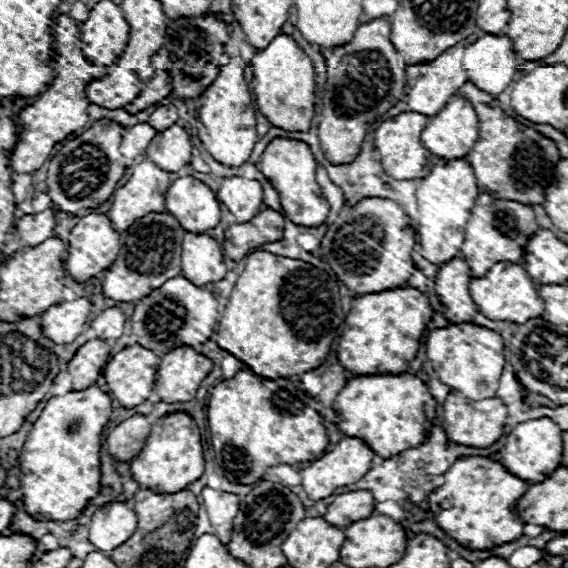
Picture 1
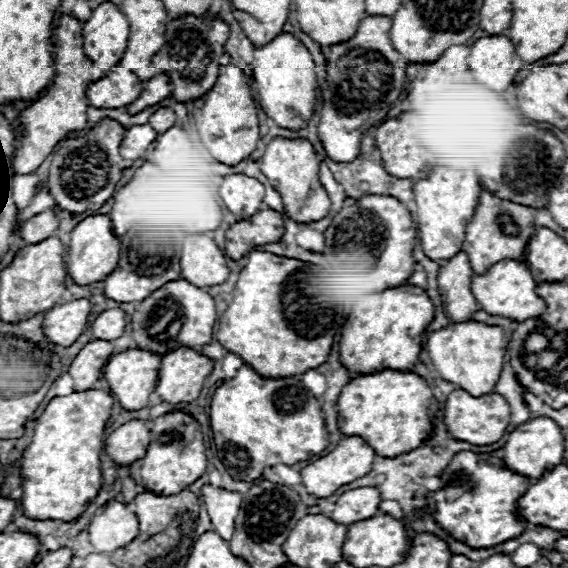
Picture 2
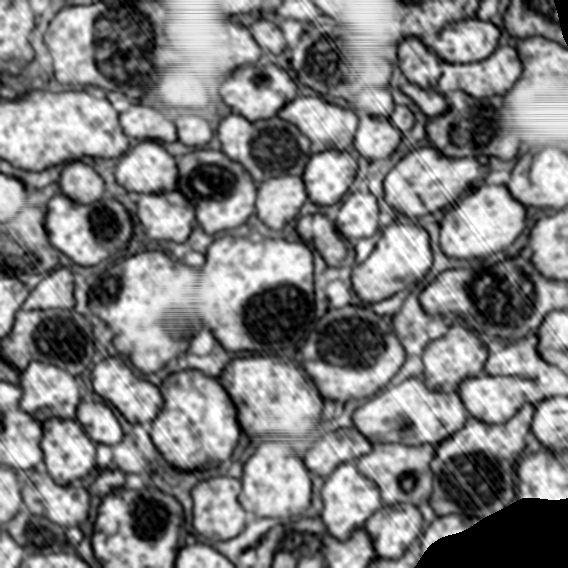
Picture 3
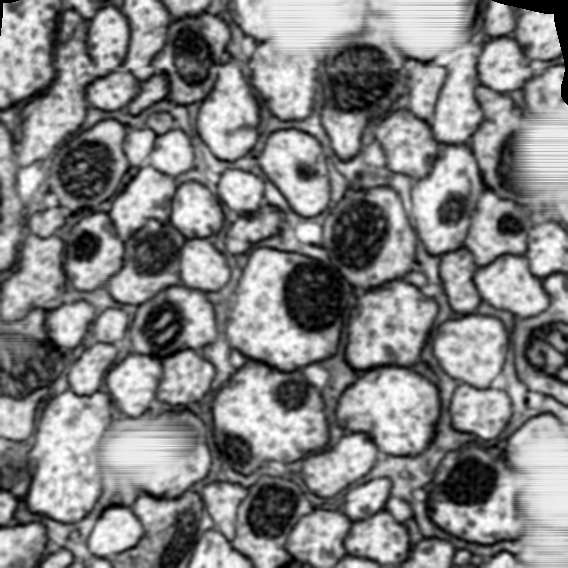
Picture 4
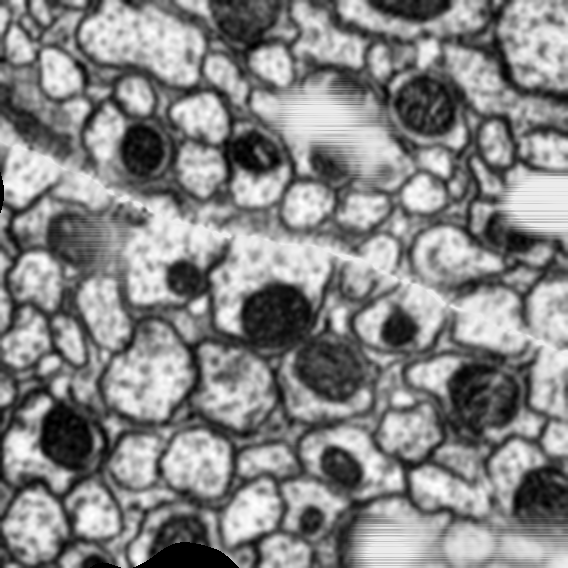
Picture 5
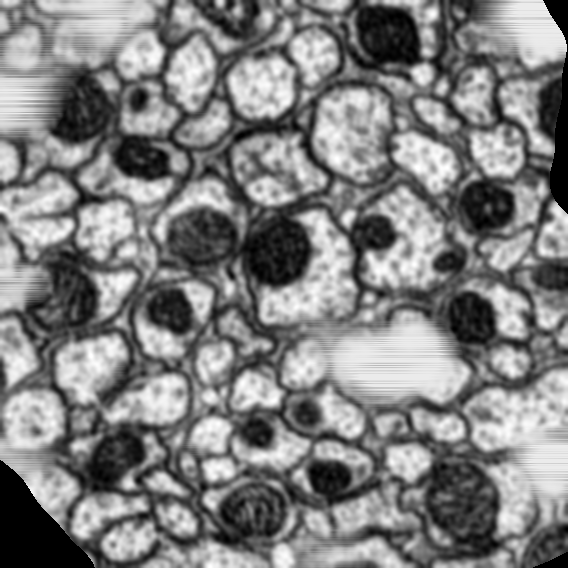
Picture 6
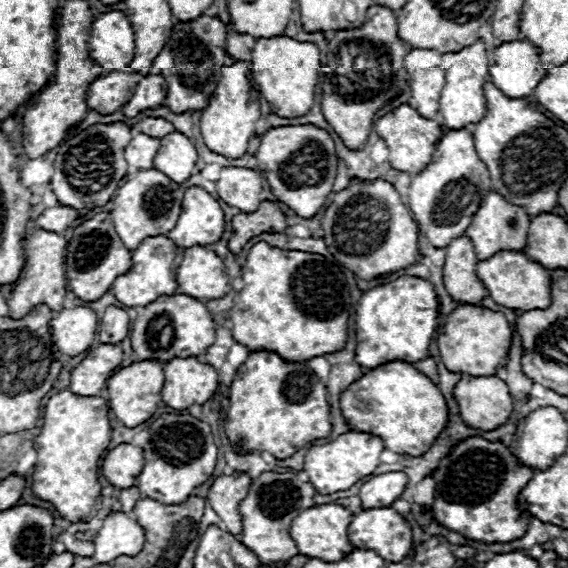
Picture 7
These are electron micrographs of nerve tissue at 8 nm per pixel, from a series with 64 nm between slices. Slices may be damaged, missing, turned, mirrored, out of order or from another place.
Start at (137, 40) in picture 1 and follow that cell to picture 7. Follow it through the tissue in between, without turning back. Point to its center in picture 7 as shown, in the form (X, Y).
(148, 12)

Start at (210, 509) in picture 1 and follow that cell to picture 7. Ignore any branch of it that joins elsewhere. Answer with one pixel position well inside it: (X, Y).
(228, 492)

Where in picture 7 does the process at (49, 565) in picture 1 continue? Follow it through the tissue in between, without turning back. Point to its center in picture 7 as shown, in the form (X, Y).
(58, 566)

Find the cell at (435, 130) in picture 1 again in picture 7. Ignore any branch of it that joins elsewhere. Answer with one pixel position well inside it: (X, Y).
(463, 101)

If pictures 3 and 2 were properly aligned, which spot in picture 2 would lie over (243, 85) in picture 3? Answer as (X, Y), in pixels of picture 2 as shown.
(82, 264)

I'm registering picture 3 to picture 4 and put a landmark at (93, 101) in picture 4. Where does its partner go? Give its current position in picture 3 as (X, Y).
(402, 47)

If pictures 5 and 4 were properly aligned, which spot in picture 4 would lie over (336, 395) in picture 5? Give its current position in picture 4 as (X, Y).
(383, 221)

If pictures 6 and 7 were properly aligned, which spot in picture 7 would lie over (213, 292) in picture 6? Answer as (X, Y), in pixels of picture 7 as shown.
(305, 216)

